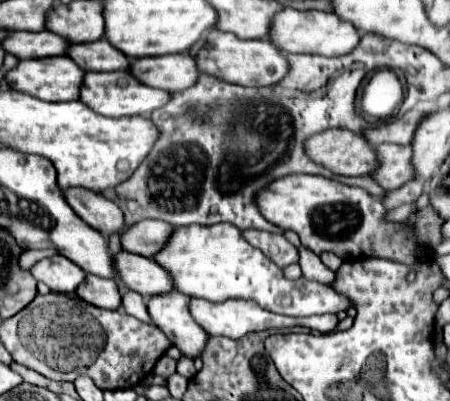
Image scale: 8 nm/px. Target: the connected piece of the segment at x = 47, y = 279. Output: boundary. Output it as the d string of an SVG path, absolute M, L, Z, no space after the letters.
M53 255L37 261L31 267L31 275L57 293L73 293L85 279L85 271L63 255Z

